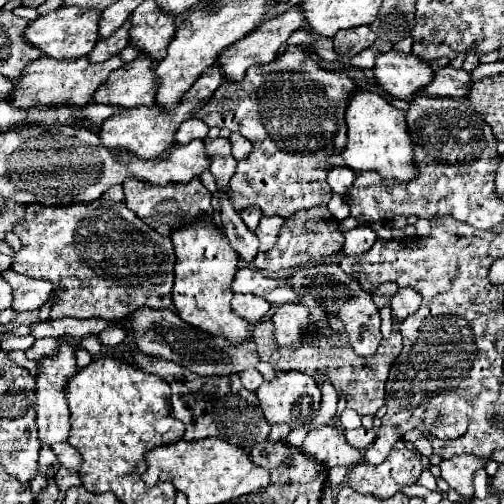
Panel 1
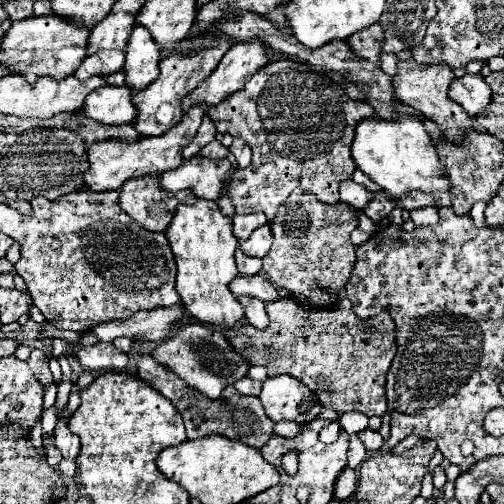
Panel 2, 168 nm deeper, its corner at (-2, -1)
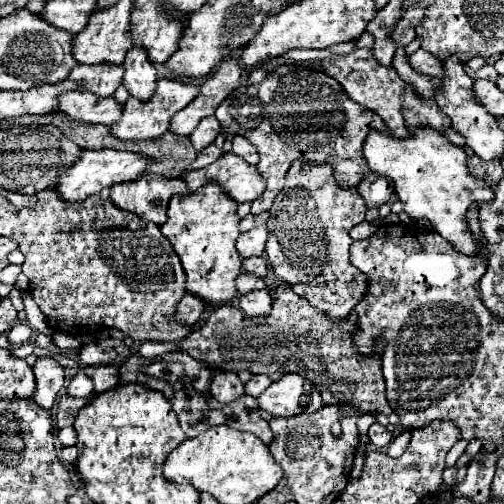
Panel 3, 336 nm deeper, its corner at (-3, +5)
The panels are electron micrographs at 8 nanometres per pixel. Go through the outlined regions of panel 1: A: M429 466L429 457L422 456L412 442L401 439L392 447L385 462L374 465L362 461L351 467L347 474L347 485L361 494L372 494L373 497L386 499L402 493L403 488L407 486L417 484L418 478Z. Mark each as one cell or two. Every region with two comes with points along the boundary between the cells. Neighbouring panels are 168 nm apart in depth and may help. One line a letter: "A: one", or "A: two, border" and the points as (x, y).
A: one

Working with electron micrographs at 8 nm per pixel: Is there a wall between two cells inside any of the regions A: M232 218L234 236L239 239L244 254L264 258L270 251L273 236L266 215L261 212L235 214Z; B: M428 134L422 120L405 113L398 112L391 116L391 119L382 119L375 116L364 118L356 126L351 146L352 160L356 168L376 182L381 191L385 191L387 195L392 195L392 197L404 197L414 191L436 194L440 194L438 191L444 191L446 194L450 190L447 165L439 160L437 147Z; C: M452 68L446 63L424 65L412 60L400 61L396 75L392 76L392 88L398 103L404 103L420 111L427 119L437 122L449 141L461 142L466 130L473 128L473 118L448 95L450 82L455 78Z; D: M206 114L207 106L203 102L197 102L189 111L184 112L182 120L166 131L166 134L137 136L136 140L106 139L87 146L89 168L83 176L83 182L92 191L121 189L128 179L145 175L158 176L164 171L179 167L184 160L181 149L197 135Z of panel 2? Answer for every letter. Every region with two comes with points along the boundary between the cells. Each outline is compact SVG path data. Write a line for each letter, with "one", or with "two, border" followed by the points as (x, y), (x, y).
A: two, border (268, 223), (260, 224), (246, 238), (240, 241)
B: one
C: one
D: one

